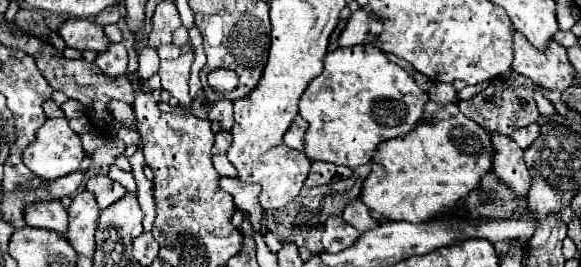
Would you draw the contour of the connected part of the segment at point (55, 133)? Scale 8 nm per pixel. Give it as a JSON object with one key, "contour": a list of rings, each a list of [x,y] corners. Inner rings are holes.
{"contour":[[[47,119],[43,123],[43,127],[39,127],[35,143],[31,143],[23,151],[23,163],[41,179],[57,179],[57,177],[63,177],[67,173],[77,171],[83,157],[85,157],[85,151],[81,147],[81,139],[69,127],[67,119]]]}

